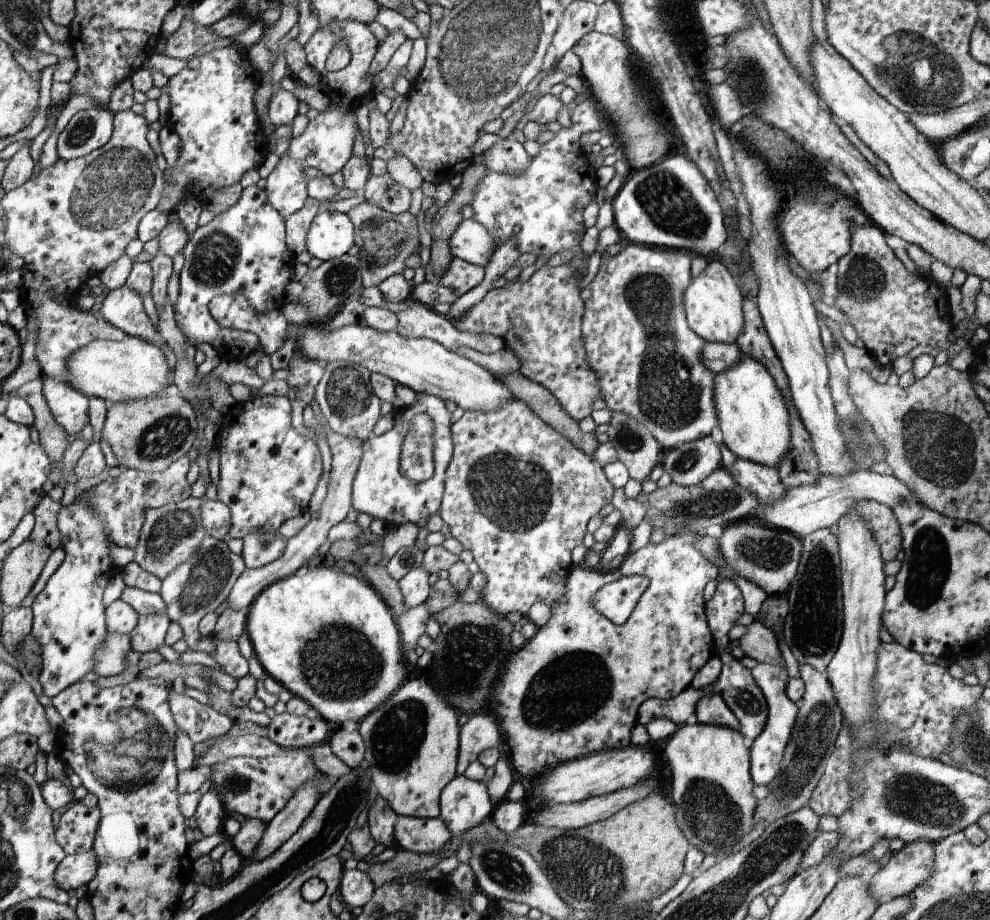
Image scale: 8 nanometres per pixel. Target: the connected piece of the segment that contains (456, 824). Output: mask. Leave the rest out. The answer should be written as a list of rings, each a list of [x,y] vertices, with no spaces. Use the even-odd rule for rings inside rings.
[[[456,776],[446,787],[440,801],[441,820],[453,836],[462,835],[492,817],[494,806],[484,781]]]

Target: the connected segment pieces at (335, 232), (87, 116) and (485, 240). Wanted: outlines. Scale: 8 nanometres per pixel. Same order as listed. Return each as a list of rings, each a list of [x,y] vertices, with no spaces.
[[[322,212],[312,220],[306,248],[310,256],[323,262],[344,257],[355,245],[354,231],[354,223],[347,214]]]
[[[108,108],[77,112],[58,138],[58,159],[76,160],[107,145],[114,136],[114,113]]]
[[[474,218],[462,220],[450,236],[450,252],[453,257],[489,268],[488,260],[494,254],[496,244],[488,230]]]

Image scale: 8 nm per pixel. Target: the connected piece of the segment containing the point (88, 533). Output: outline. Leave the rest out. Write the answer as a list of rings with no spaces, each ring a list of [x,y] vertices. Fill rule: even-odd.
[[[86,498],[75,500],[70,506],[61,508],[58,518],[58,528],[60,535],[63,536],[62,545],[66,558],[50,576],[46,587],[36,596],[31,606],[33,611],[31,636],[40,644],[40,650],[42,650],[42,669],[39,681],[44,695],[51,698],[70,685],[78,683],[88,672],[94,671],[94,652],[102,646],[104,638],[108,636],[103,604],[104,588],[109,586],[111,578],[118,571],[110,558],[110,552],[112,552],[110,544],[113,542],[110,542],[108,534],[104,532],[102,520],[94,516],[94,510]]]

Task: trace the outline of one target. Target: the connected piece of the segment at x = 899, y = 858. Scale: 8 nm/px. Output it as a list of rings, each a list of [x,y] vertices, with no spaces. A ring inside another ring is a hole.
[[[926,840],[909,843],[900,852],[894,853],[890,862],[878,873],[867,878],[868,890],[876,904],[908,895],[918,884],[935,874],[934,846]]]

